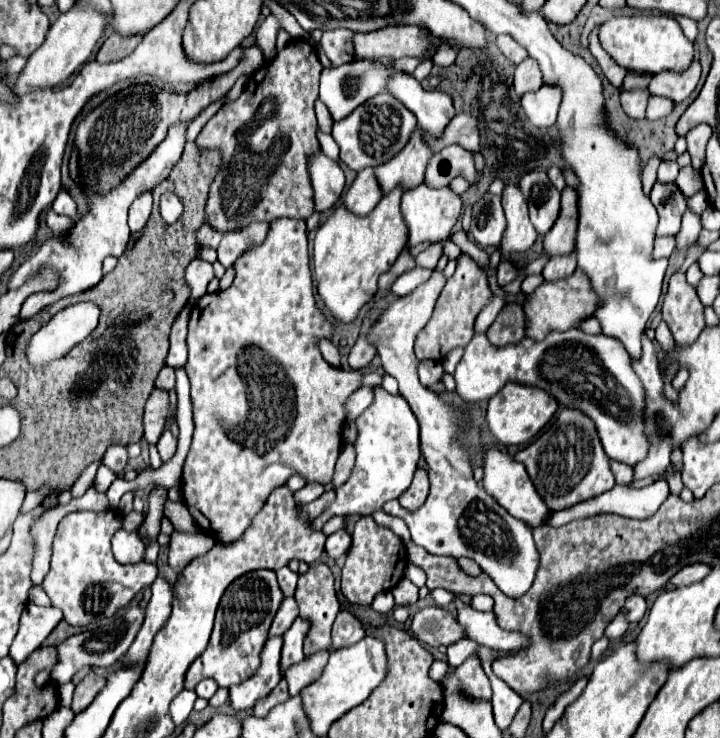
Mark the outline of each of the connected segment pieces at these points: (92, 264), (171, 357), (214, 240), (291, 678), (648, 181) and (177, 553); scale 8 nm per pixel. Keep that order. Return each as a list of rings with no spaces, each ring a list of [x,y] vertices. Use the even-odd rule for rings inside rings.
[[[176,122],[172,124],[172,128],[168,128],[166,138],[154,148],[154,152],[140,162],[128,176],[126,180],[122,180],[120,184],[116,184],[108,194],[100,194],[100,196],[90,196],[88,198],[88,212],[80,216],[80,220],[72,226],[72,230],[60,238],[48,238],[38,252],[28,258],[26,262],[22,262],[10,276],[8,280],[8,288],[18,288],[20,284],[24,284],[24,276],[28,276],[28,272],[32,268],[40,268],[44,264],[48,264],[50,268],[60,268],[60,288],[56,288],[56,292],[42,292],[36,296],[30,296],[24,302],[24,318],[30,318],[34,314],[38,314],[42,308],[54,304],[60,298],[84,292],[92,286],[96,286],[102,278],[102,260],[106,256],[120,256],[128,244],[130,238],[130,230],[128,230],[128,208],[130,204],[144,192],[152,192],[162,180],[168,178],[170,170],[174,168],[174,164],[180,160],[184,144],[186,144],[186,126],[188,122]]]
[[[184,306],[180,314],[176,316],[170,332],[170,352],[166,358],[166,366],[170,368],[182,368],[186,364],[186,330],[188,330],[188,318],[190,318],[192,306]]]
[[[204,224],[198,232],[198,240],[202,246],[208,246],[208,248],[218,248],[220,240],[222,240],[222,232],[216,232],[212,226]]]
[[[318,652],[316,656],[310,656],[308,660],[302,660],[300,664],[294,664],[292,668],[288,668],[284,678],[288,682],[290,696],[298,696],[302,692],[302,688],[306,688],[308,684],[312,684],[314,680],[320,678],[328,656],[330,656],[330,652]]]
[[[652,158],[650,162],[648,162],[648,166],[644,168],[644,172],[642,172],[642,190],[646,190],[644,194],[648,196],[650,194],[650,190],[652,190],[652,186],[656,184],[656,168],[658,168],[658,158]]]
[[[172,532],[170,534],[170,566],[180,572],[184,570],[184,566],[208,552],[212,548],[212,536],[204,534],[204,532],[196,532],[196,534],[186,534],[186,532]]]

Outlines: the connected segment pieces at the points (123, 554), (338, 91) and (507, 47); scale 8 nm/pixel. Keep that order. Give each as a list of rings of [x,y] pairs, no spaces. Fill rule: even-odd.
[[[120,530],[112,538],[112,552],[120,564],[136,564],[144,558],[144,544],[140,542],[136,532]]]
[[[382,58],[382,64],[378,64],[378,60],[354,60],[352,64],[344,64],[340,68],[326,68],[322,72],[320,78],[320,88],[322,88],[322,102],[326,104],[326,108],[330,110],[330,116],[334,122],[340,122],[342,118],[346,118],[354,108],[358,108],[360,104],[364,104],[368,98],[374,98],[376,94],[386,90],[388,84],[388,74],[390,72],[404,72],[404,74],[412,74],[414,68],[420,64],[422,60],[416,58],[400,58],[400,60],[392,60],[392,58]]]
[[[508,34],[498,36],[496,44],[514,64],[520,64],[524,58],[528,58],[528,52],[524,48],[520,48],[520,44],[516,44],[516,40],[512,40],[512,36],[508,36]]]

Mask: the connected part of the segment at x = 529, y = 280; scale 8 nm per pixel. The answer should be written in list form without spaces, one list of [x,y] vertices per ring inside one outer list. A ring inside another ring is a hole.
[[[528,275],[521,284],[521,290],[526,294],[531,294],[543,281],[542,275]]]

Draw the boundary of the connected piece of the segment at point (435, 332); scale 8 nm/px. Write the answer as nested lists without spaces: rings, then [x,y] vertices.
[[[462,254],[458,258],[458,266],[452,278],[448,278],[444,290],[440,292],[434,314],[428,320],[428,324],[422,328],[422,332],[416,336],[414,350],[418,360],[444,360],[444,356],[456,348],[456,346],[466,346],[468,340],[474,336],[474,320],[480,314],[480,310],[488,304],[492,292],[488,288],[486,272],[468,256]]]

